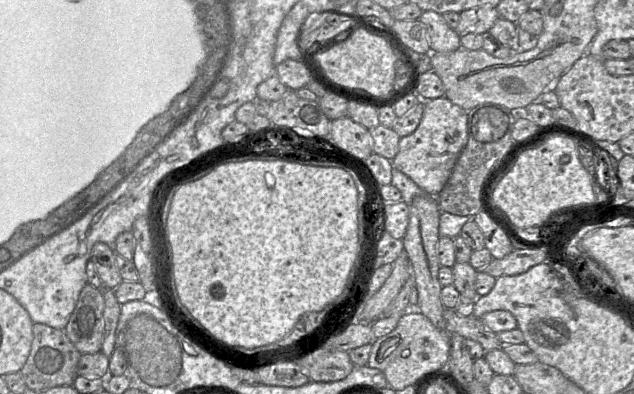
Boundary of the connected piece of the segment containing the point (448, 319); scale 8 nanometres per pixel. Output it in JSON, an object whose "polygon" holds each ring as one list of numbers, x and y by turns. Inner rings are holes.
{"polygon":[[444,308,444,320,449,334,457,333,465,339,474,340,481,344,485,351,502,348,497,334,485,327,482,321,473,315,463,317,455,309]]}

